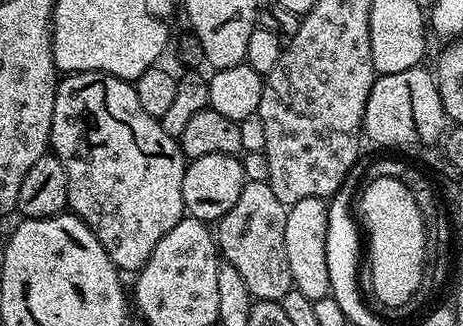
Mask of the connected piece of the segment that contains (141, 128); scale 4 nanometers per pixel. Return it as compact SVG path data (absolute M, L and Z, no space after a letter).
M70 73L56 87L50 149L66 167L68 209L94 231L117 269L140 270L146 259L154 255L162 235L185 216L182 175L186 158L179 140L166 135L157 118L146 115L133 82L109 73Z

